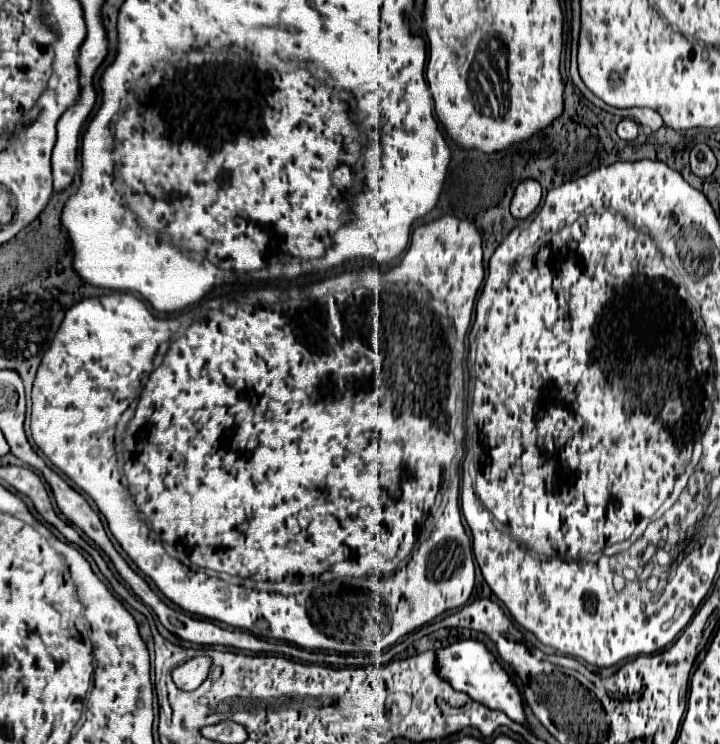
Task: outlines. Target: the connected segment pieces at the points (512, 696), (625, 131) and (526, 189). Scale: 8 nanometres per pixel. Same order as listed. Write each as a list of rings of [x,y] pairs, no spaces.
[[[463,640],[463,642],[451,644],[449,648],[443,648],[443,650],[437,652],[437,660],[439,660],[441,678],[451,682],[451,686],[455,690],[469,694],[473,700],[485,704],[491,710],[505,712],[511,720],[515,720],[515,722],[523,724],[525,728],[529,728],[519,688],[511,680],[509,672],[497,662],[497,658],[487,650],[487,646],[483,642],[479,642],[479,640]]]
[[[625,118],[625,120],[621,120],[619,126],[617,126],[617,134],[619,134],[619,138],[623,138],[623,140],[635,140],[637,134],[639,134],[639,124],[637,124],[635,120]]]
[[[521,182],[521,186],[517,188],[517,194],[513,196],[513,202],[511,202],[513,218],[517,218],[517,220],[529,218],[537,210],[539,202],[541,202],[539,182]]]

